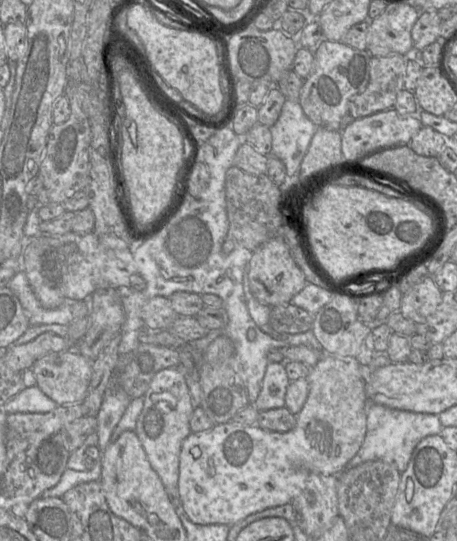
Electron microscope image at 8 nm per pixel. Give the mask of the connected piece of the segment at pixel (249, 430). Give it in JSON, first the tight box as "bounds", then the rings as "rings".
{"bounds":[177,354,371,525],"rings":[[[324,354],[316,365],[310,368],[307,375],[308,396],[301,411],[296,415],[295,427],[284,433],[272,432],[254,426],[242,426],[231,422],[225,424],[215,424],[208,431],[199,433],[190,433],[182,442],[179,454],[179,479],[177,487],[177,499],[179,500],[185,514],[195,524],[226,524],[234,525],[245,519],[250,514],[263,511],[267,508],[291,503],[305,487],[307,477],[310,473],[320,473],[325,476],[341,473],[347,466],[348,462],[357,454],[361,448],[365,435],[367,424],[367,396],[365,384],[370,377],[371,371],[368,366],[362,366],[352,357],[333,356]]]}

